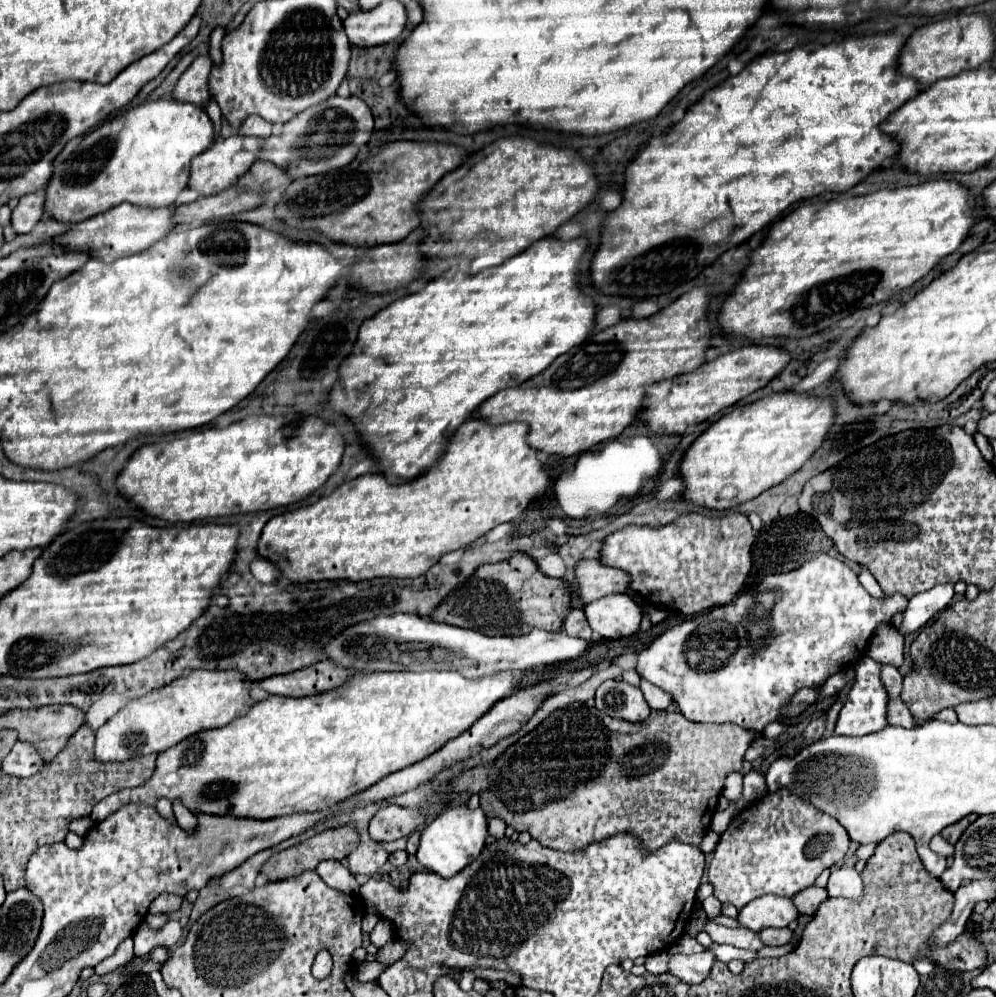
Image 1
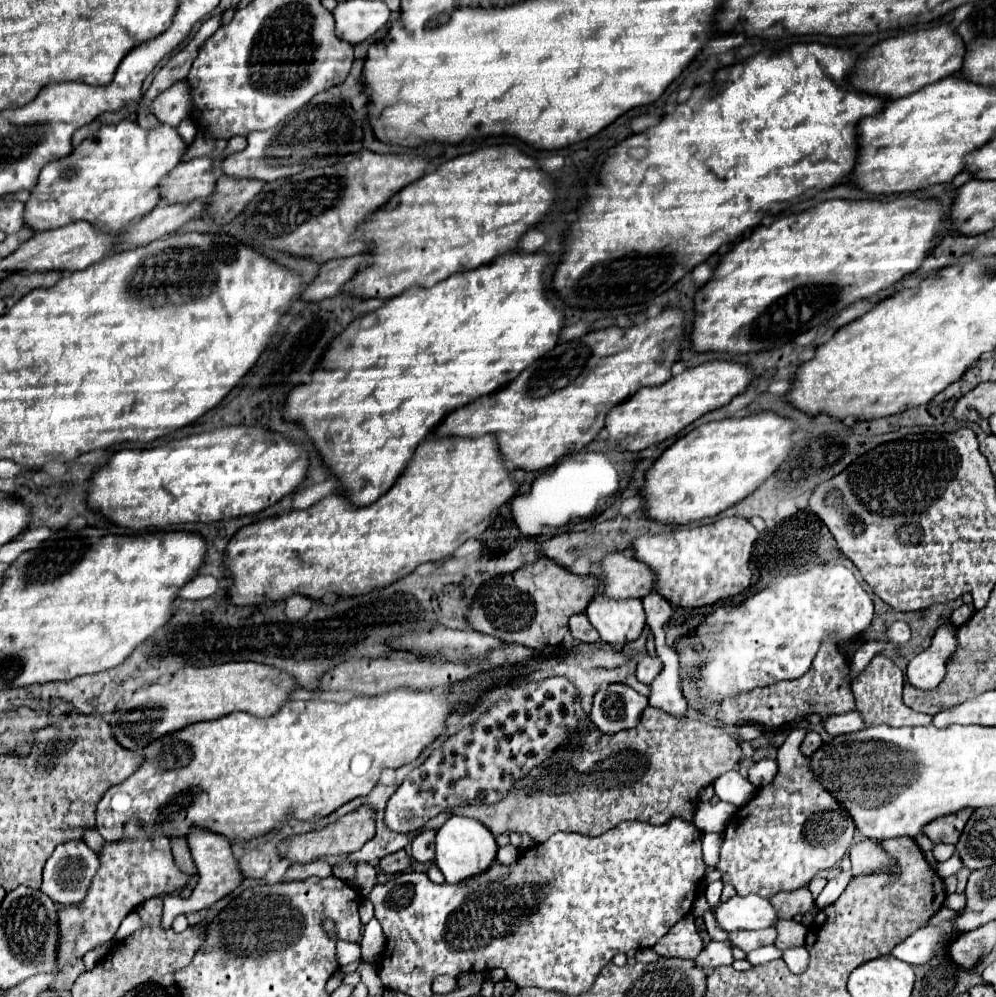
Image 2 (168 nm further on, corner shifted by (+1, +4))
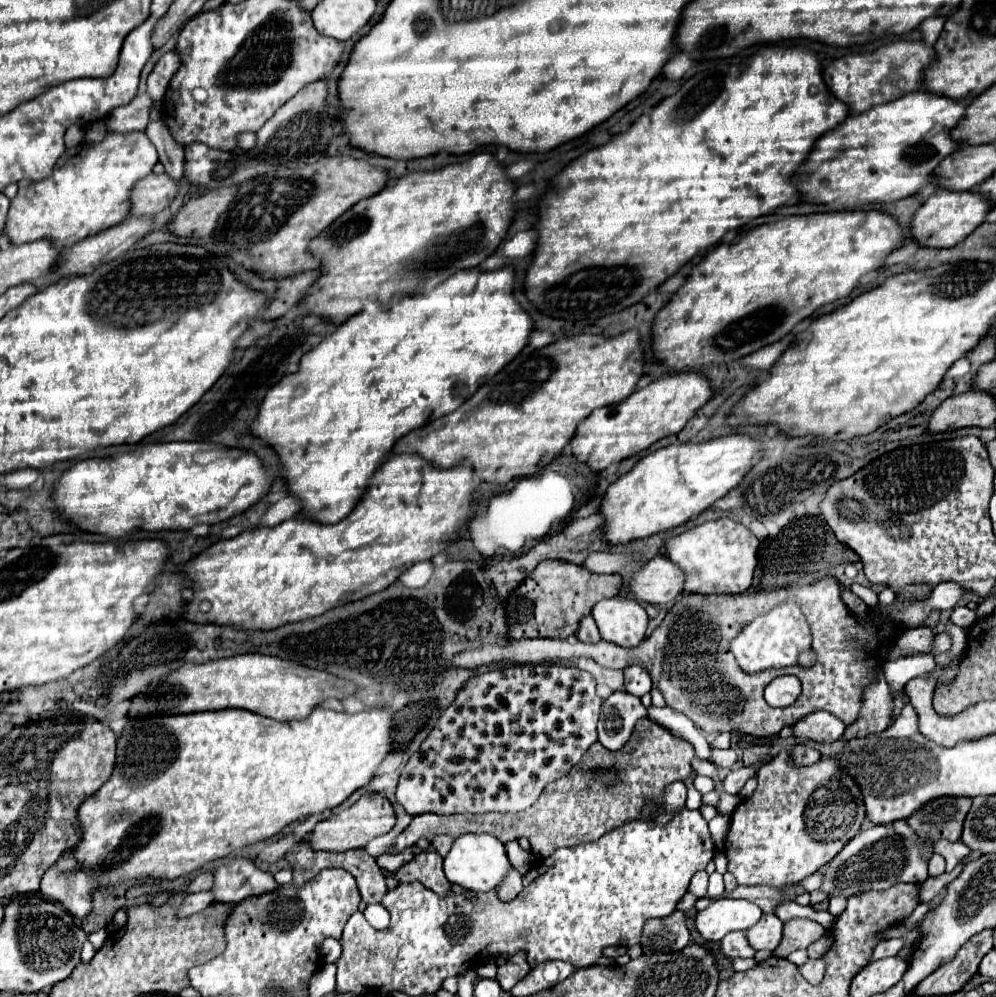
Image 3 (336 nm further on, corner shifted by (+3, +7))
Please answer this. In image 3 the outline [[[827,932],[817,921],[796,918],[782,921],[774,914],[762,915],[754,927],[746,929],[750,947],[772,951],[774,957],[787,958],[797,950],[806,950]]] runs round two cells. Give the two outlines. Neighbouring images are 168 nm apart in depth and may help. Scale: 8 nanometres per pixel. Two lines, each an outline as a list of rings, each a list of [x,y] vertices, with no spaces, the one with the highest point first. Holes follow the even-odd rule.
[[[774,914],[762,915],[754,927],[746,929],[750,947],[755,950],[775,951],[783,939],[784,921]]]
[[[811,919],[786,920],[784,921],[783,939],[773,951],[773,956],[787,958],[794,951],[806,950],[808,945],[823,937],[826,932],[827,930],[820,923]]]

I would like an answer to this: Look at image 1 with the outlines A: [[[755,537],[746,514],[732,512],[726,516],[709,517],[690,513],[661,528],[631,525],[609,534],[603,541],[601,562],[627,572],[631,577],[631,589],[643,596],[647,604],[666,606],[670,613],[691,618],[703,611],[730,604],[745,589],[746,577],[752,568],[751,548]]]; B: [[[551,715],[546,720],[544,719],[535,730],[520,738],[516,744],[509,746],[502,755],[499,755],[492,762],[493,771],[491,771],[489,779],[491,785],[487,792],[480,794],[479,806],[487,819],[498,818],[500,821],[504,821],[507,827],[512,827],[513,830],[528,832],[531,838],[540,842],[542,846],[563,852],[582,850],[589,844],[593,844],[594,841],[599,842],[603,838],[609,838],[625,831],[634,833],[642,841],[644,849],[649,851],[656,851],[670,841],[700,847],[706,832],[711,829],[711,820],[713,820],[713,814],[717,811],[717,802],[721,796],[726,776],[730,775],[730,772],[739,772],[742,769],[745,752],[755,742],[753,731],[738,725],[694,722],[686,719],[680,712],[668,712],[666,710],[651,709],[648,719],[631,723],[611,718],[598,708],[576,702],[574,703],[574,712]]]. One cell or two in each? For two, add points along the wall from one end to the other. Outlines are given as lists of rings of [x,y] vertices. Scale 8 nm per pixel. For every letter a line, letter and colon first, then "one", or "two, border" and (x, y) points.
A: one
B: one

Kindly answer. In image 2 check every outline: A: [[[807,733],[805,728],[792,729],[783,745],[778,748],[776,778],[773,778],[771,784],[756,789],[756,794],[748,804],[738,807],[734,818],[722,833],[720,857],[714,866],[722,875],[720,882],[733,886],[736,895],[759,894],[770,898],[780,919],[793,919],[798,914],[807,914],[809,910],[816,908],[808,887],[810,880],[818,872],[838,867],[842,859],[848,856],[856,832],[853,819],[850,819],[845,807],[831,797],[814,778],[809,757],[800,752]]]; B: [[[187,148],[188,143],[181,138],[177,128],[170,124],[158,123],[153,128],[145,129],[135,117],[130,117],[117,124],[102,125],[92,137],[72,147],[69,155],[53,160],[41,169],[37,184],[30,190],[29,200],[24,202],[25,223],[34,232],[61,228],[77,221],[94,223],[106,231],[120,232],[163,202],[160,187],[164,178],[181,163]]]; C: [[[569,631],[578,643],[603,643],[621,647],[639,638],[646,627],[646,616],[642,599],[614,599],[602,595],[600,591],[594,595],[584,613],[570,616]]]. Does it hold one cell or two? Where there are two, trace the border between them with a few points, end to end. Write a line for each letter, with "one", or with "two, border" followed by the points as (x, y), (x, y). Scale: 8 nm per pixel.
A: two, border (807, 886), (802, 885), (792, 890), (775, 893), (770, 899)
B: one
C: two, border (584, 613), (593, 627), (600, 640)

